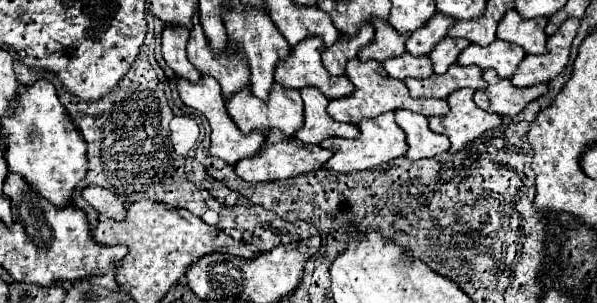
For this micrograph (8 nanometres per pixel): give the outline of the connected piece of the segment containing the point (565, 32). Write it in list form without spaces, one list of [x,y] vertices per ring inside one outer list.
[[[568,18],[554,36],[548,38],[548,54],[542,56],[524,56],[516,68],[516,74],[510,78],[514,86],[526,88],[538,82],[548,82],[564,70],[570,58],[570,44],[580,26],[578,18]]]

